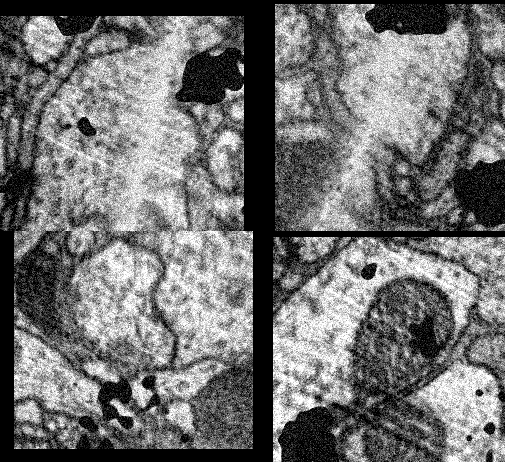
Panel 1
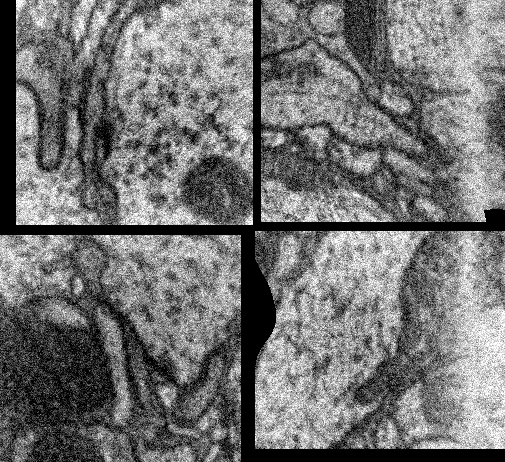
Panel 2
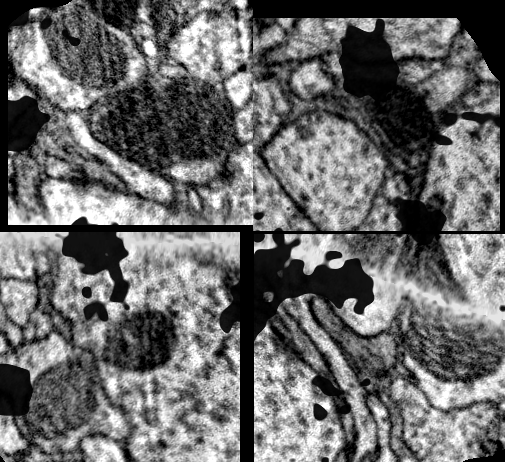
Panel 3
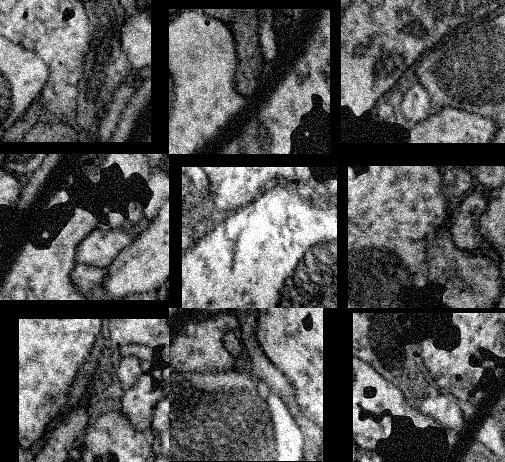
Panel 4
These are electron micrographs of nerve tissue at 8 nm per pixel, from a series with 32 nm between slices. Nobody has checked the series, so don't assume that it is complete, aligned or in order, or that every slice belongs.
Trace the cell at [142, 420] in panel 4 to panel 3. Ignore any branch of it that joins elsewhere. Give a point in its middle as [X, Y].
[18, 298]

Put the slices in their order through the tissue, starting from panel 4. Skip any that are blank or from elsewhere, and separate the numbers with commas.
4, 1, 2, 3

